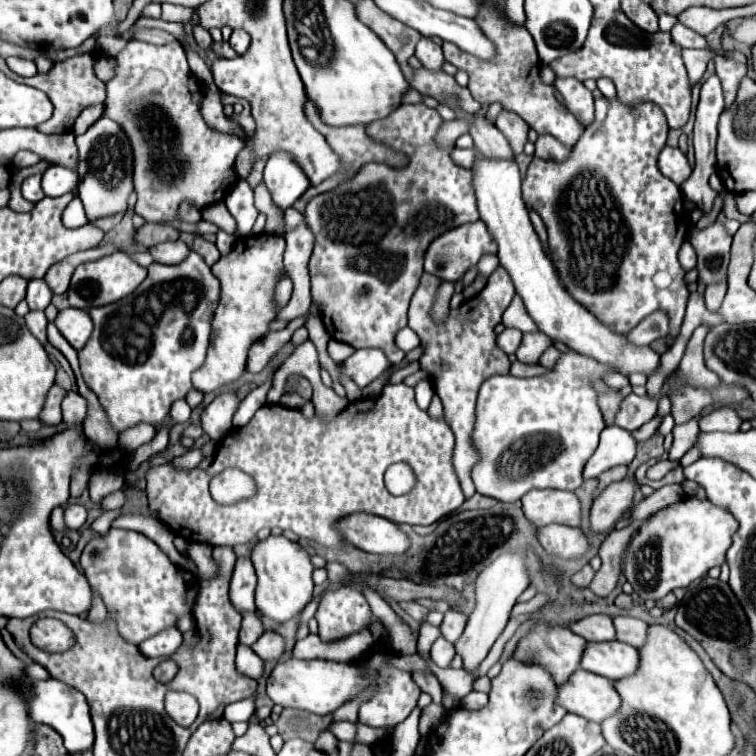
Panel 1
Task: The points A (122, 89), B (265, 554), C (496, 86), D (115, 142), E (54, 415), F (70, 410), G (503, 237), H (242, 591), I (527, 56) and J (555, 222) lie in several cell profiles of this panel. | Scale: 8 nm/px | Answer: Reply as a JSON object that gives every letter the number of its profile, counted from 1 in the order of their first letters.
{"A":1,"B":2,"C":3,"D":4,"E":5,"F":6,"G":7,"H":8,"I":3,"J":9}

